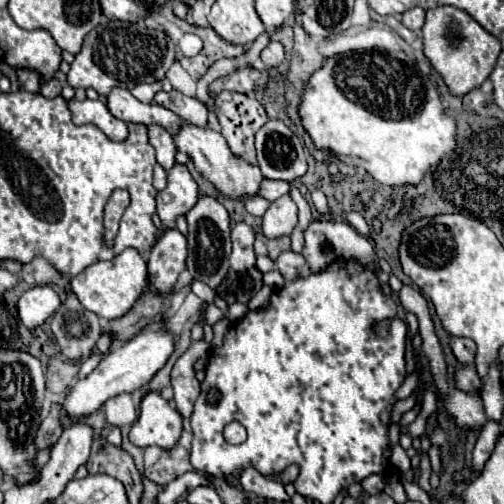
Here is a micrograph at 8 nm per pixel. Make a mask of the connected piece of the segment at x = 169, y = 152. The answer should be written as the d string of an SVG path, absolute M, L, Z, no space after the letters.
M158 124L148 126L148 132L150 132L150 144L156 150L156 160L168 172L176 164L176 160L174 160L174 156L176 156L174 140L172 140L170 132L166 128L158 126Z

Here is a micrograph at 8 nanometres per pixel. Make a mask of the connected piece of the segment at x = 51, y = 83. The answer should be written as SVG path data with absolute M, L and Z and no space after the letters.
M58 78L48 80L48 82L42 86L42 90L40 90L40 94L42 94L44 98L56 98L60 92L62 92L62 84L60 84Z

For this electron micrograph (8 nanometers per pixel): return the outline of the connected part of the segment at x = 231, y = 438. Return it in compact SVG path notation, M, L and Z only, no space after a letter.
M236 421L231 422L225 426L223 435L226 442L230 444L242 443L247 438L247 432L245 428Z

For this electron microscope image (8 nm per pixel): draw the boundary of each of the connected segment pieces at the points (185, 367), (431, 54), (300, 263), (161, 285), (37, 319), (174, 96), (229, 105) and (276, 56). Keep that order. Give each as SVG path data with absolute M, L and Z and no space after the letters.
M202 340L188 348L172 368L172 388L174 388L174 404L182 416L190 416L194 410L194 402L200 396L200 382L194 376L192 364L206 356L210 346Z
M438 6L426 10L422 40L424 56L430 60L430 66L442 76L452 96L464 96L474 88L480 88L494 70L494 64L502 52L500 42L492 34L488 34L468 12L454 6Z
M286 250L278 256L276 260L276 268L280 270L280 274L286 280L292 280L294 276L298 276L298 272L306 272L306 258L300 252L292 252Z
M166 228L162 232L162 236L158 238L158 242L154 244L154 248L150 252L150 258L148 258L150 288L156 290L156 292L170 292L174 288L174 284L176 284L178 274L186 268L184 262L186 262L186 238L184 238L184 234L178 232L176 228Z
M34 286L18 300L18 314L26 328L44 324L60 308L60 298L50 286Z
M178 90L158 92L154 96L154 104L176 112L188 124L194 124L194 126L206 126L208 124L208 110L206 110L206 106L200 100L196 100L196 98L180 94Z
M220 92L214 102L218 106L222 136L226 138L230 150L242 156L248 164L258 166L254 134L268 120L264 106L256 98L238 92Z
M270 42L270 44L262 50L260 58L262 58L262 62L264 62L268 68L276 68L276 66L280 66L282 60L284 60L284 46L282 46L280 42Z

